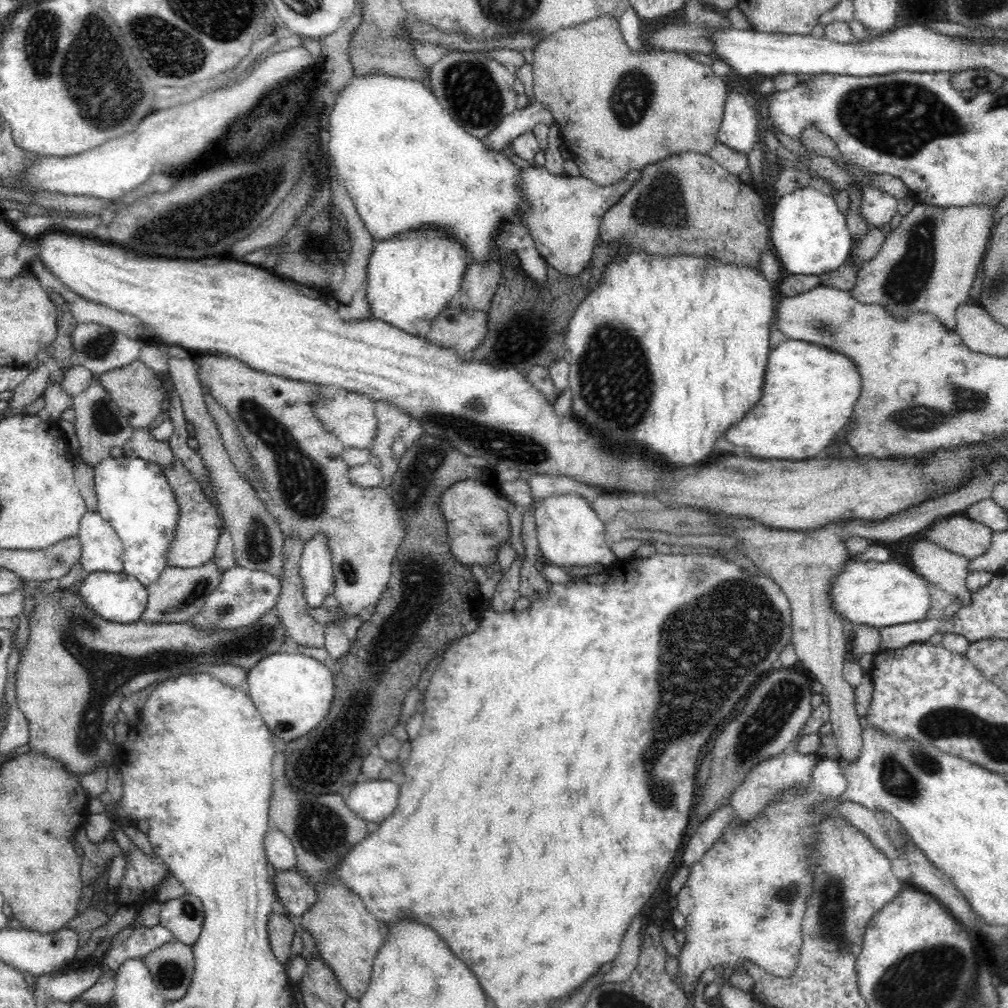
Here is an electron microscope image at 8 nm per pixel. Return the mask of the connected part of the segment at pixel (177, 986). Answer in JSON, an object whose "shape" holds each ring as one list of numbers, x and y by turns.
{"shape":[[172,940,144,956,144,961,153,977,153,985,168,1002,186,994,195,970,191,946]]}

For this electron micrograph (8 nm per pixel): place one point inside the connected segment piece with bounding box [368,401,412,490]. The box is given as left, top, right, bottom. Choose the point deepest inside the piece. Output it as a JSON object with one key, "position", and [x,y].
{"position":[391,421]}

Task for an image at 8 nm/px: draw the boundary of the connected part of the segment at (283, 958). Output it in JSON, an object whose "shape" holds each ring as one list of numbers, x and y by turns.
{"shape":[[276,909,270,914,267,924,270,948,281,962,287,963,291,957,290,947,294,931,294,923,290,921,290,916,287,918]]}

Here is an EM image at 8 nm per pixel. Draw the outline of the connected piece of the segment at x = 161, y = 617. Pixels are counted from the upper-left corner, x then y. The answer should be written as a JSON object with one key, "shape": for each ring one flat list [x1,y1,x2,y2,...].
{"shape":[[215,556,198,568,176,568,169,567,160,576,148,586,147,603,145,612,141,614,142,621,160,622,160,623,188,623,196,614,201,604,204,604,207,596,210,596,220,584,222,573,215,564]]}

